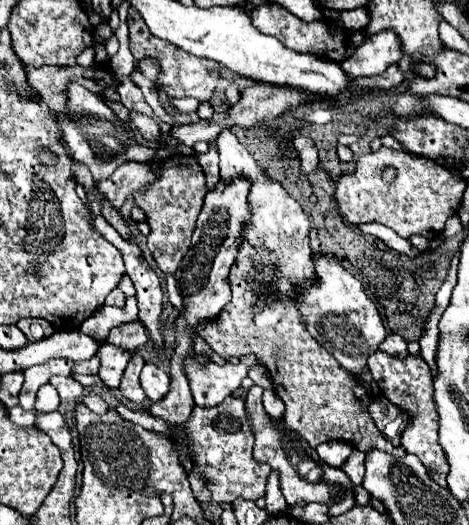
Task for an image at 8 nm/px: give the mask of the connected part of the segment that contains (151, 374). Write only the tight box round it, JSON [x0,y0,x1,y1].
[141,364,169,402]

